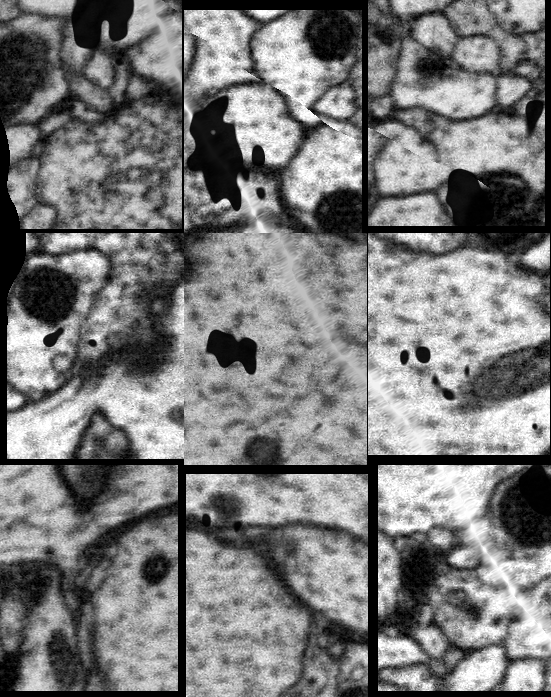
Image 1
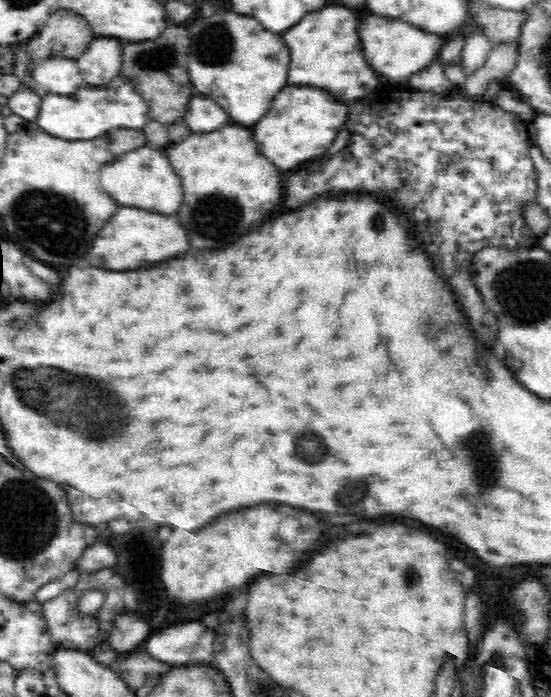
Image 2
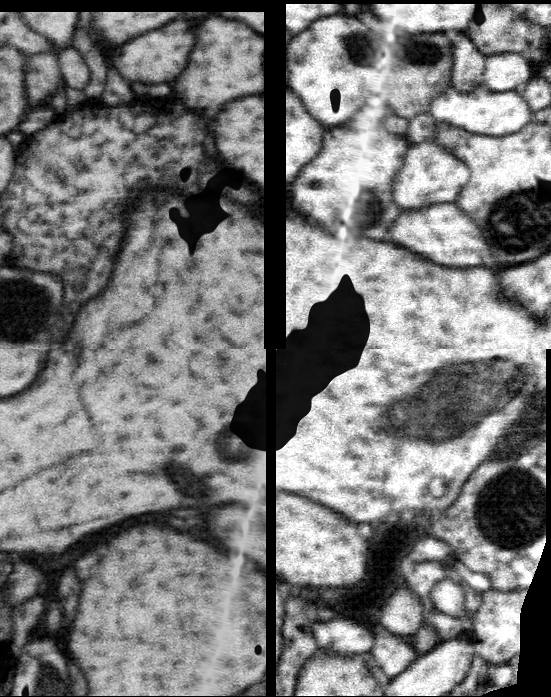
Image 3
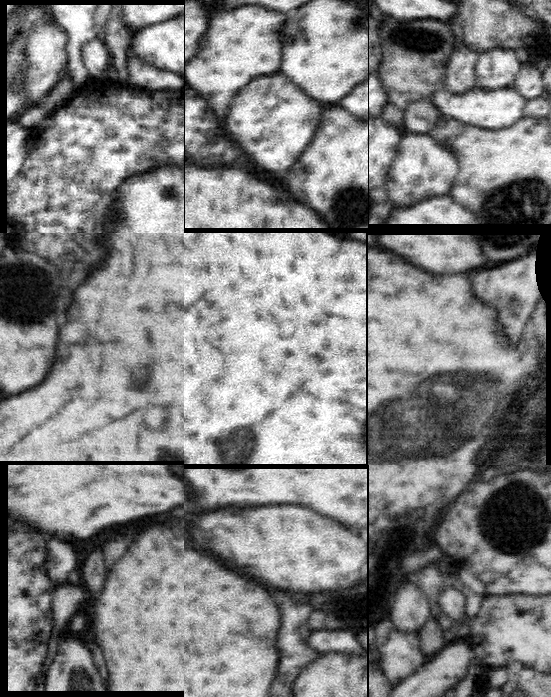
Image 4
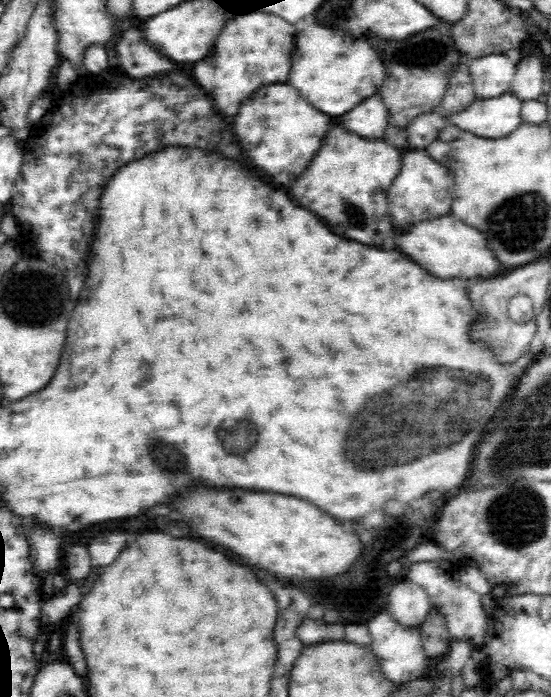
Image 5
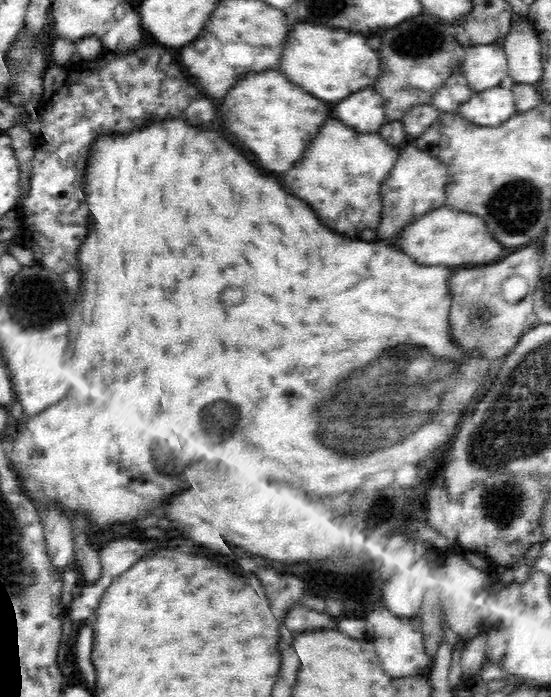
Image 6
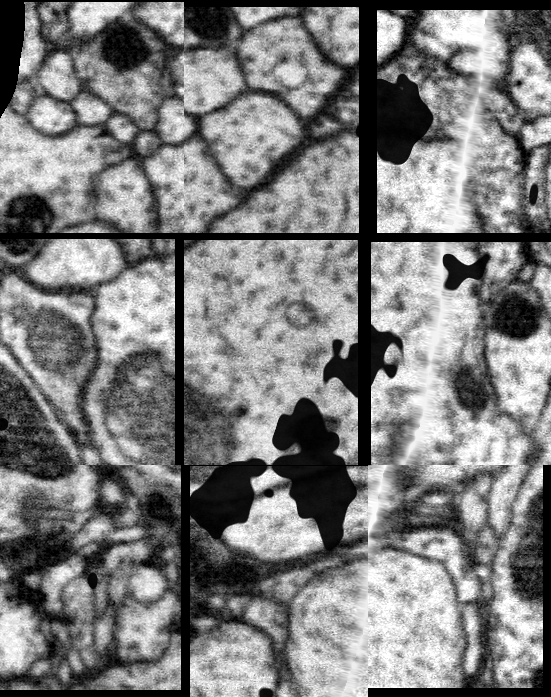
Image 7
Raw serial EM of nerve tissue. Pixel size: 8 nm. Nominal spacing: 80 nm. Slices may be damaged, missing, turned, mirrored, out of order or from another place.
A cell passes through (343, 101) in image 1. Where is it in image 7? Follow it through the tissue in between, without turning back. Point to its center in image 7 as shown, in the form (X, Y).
(176, 120)

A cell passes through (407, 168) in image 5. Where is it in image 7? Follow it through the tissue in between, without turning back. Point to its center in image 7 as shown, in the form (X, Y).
(124, 201)

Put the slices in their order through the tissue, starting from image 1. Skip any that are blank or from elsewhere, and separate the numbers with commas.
1, 2, 3, 4, 5, 6, 7

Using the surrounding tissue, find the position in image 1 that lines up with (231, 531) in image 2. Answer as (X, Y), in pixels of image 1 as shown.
(340, 548)

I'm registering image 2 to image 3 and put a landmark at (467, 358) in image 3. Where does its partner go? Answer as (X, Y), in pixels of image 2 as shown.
(88, 369)

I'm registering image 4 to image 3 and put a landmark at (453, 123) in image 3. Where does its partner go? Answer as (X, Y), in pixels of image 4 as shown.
(444, 113)

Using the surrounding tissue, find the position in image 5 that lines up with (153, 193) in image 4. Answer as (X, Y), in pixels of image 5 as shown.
(152, 188)

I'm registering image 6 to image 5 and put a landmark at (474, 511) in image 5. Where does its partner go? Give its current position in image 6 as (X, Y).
(461, 495)

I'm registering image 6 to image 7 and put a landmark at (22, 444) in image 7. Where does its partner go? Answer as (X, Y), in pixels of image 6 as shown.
(512, 424)

